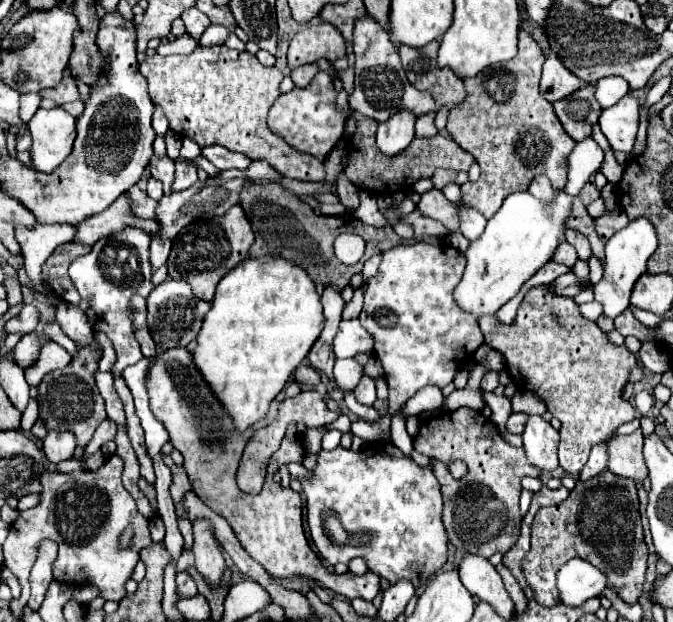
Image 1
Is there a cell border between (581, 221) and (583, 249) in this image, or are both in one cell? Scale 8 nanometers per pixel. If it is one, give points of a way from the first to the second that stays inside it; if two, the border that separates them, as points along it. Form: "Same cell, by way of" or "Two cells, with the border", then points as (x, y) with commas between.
Two cells, with the border (567, 229), (577, 230), (578, 232), (584, 234), (584, 236), (588, 238), (589, 243), (591, 244), (591, 249), (593, 253)

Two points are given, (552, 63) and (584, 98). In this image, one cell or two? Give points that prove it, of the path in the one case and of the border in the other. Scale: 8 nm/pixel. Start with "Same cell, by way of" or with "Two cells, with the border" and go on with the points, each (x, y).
Two cells, with the border (553, 103), (563, 100), (566, 96), (570, 96), (570, 94), (577, 92), (578, 90), (580, 90), (580, 88), (583, 88), (585, 85)

